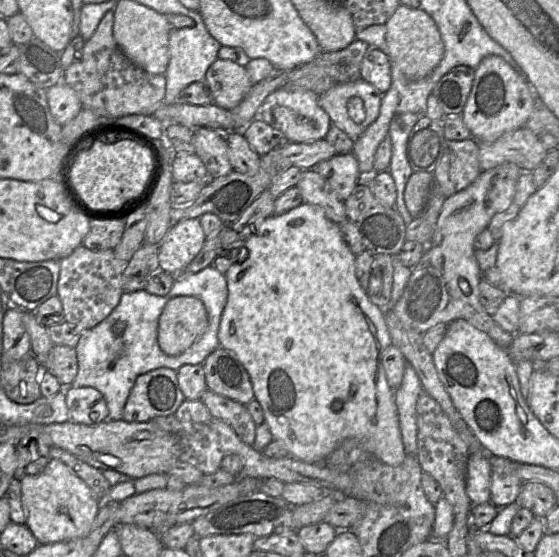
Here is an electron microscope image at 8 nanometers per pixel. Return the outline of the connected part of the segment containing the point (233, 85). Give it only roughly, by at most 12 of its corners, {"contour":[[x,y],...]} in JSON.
{"contour":[[216,59],[203,80],[231,111],[252,87],[245,67]]}

